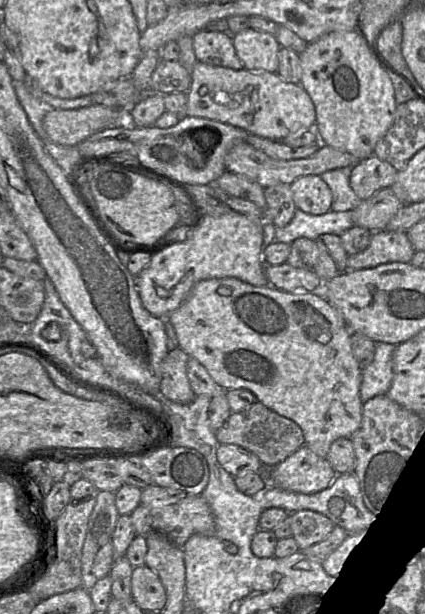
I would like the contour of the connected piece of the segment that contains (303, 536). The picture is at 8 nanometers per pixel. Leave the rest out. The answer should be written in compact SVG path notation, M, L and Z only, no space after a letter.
M303 509L291 513L292 536L300 550L324 540L334 526L329 517L314 510Z

